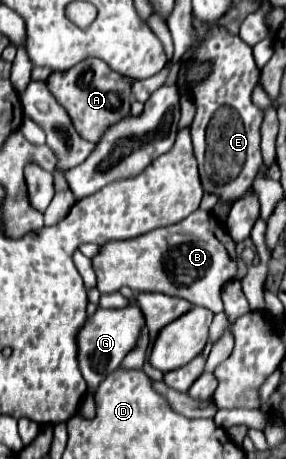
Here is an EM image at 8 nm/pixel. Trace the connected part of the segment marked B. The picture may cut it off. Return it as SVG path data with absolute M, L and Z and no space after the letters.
M197 210L179 224L157 228L133 240L105 244L93 258L93 268L97 274L97 290L101 294L129 286L133 292L163 292L179 296L217 314L223 312L221 288L237 274L237 254L235 242L213 212Z

